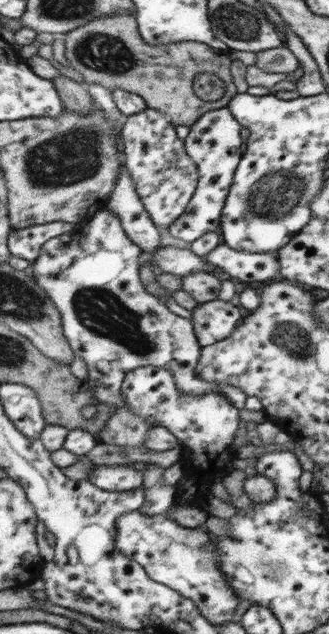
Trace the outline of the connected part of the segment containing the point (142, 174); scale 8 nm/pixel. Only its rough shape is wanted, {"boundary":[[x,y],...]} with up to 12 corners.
{"boundary":[[126,117],[125,166],[156,226],[184,212],[200,175],[168,117]]}

